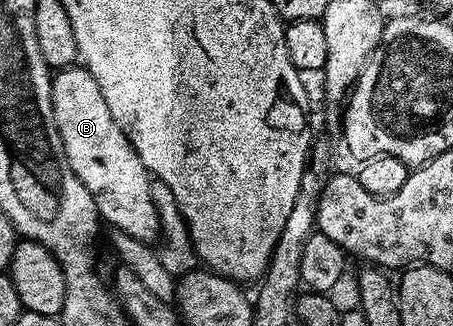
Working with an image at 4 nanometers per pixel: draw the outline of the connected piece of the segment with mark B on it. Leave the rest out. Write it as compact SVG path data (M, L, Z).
M72 65L54 72L51 104L65 157L81 185L89 189L100 220L104 224L112 223L114 230L129 233L137 241L154 244L160 238L161 228L151 196L152 176L117 121L113 121L113 113L109 113L109 105L105 105L105 97L101 97L101 89L86 67Z

